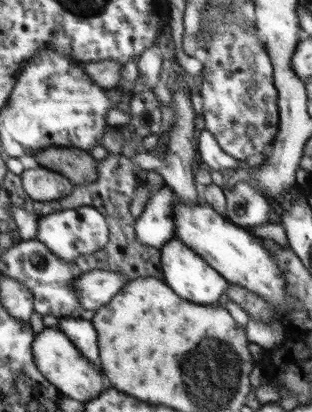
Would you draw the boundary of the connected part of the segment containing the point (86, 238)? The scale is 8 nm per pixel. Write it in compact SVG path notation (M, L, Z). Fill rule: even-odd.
M92 206L58 210L54 213L40 215L38 218L36 240L47 246L55 257L59 257L65 263L74 264L77 257L91 255L102 250L108 244L108 238L109 230L105 217Z

